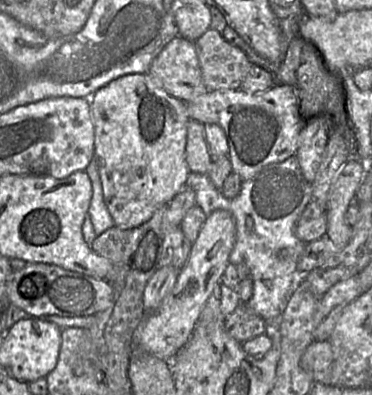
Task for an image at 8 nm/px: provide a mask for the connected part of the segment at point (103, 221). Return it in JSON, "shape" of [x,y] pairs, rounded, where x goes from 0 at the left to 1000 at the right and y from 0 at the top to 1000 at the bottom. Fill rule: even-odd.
{"shape":[[[255,395],[242,408],[228,433],[234,435],[247,468],[247,501],[237,542],[242,547],[242,557],[250,557],[250,565],[255,567],[255,590],[266,597],[290,577],[309,572],[309,567],[280,511],[274,466]]]}

